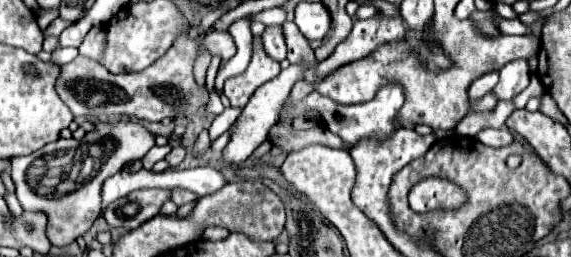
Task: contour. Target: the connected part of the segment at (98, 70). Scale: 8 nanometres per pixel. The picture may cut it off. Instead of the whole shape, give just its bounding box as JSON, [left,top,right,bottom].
[57,34,207,122]

